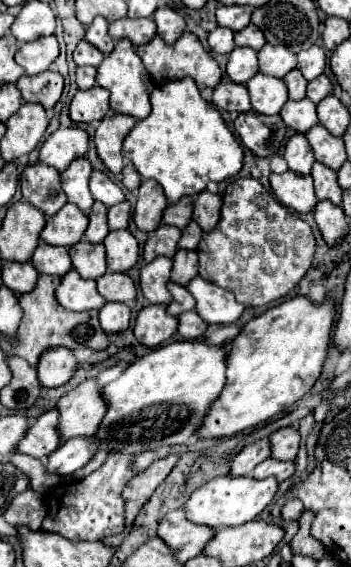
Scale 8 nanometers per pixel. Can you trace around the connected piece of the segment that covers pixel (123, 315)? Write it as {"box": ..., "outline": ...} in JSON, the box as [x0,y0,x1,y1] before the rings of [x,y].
{"box":[100,303,130,333],"outline":[[[106,303],[100,309],[100,325],[106,333],[124,333],[130,325],[130,309],[124,303]]]}

